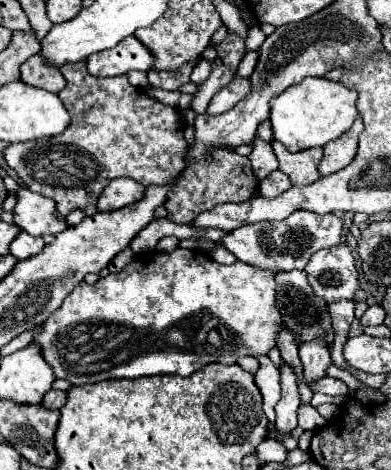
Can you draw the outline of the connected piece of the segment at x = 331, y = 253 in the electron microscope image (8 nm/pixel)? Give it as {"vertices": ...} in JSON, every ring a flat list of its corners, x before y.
{"vertices":[[346,242,338,248,318,250,306,264,306,274,314,294,328,304,342,298,352,300,358,290,356,258]]}

